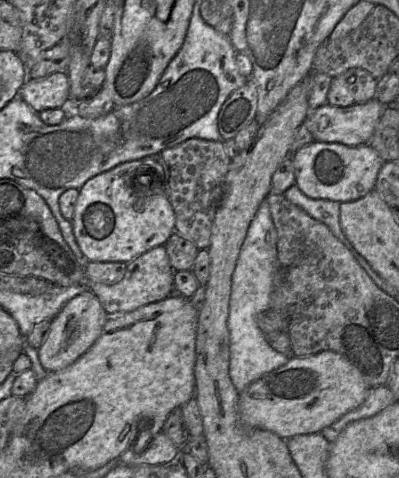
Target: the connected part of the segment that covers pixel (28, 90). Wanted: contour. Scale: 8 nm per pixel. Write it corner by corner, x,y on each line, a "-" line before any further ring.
66,72
27,79
19,95
38,113
46,109
62,108
70,99
70,80

